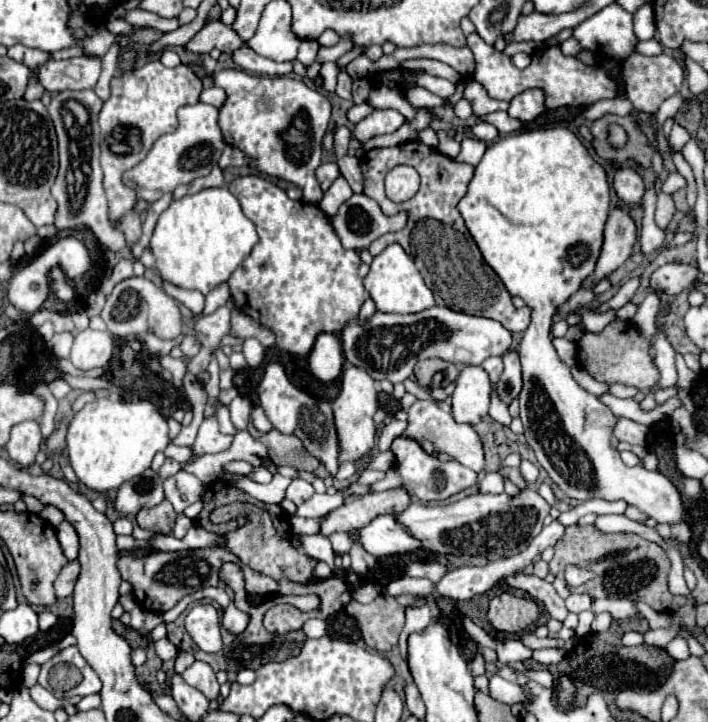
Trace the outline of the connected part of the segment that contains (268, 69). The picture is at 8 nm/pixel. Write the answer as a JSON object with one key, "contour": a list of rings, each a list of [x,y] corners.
{"contour":[[[248,45],[240,47],[238,51],[234,51],[232,53],[232,59],[242,69],[254,71],[254,73],[264,73],[264,75],[288,75],[288,73],[292,73],[292,61],[276,63],[272,59],[266,59],[266,57],[254,53]]]}

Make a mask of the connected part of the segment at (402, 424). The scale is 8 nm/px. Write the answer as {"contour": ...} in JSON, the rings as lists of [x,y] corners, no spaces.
{"contour":[[[390,421],[388,425],[384,425],[380,437],[378,437],[378,449],[380,451],[388,451],[392,441],[406,429],[406,421]]]}

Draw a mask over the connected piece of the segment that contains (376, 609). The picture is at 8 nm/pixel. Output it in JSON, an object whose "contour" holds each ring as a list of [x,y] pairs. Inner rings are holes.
{"contour":[[[378,595],[372,603],[362,605],[350,601],[346,613],[352,615],[362,631],[362,639],[376,651],[390,651],[398,645],[398,635],[404,627],[404,607],[390,595]]]}

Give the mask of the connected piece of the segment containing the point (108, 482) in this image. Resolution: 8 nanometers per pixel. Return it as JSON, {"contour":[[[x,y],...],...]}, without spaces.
{"contour":[[[106,397],[86,403],[70,421],[66,447],[68,459],[78,479],[98,493],[118,489],[132,477],[142,475],[152,457],[164,451],[168,439],[168,423],[150,401],[110,401]]]}

